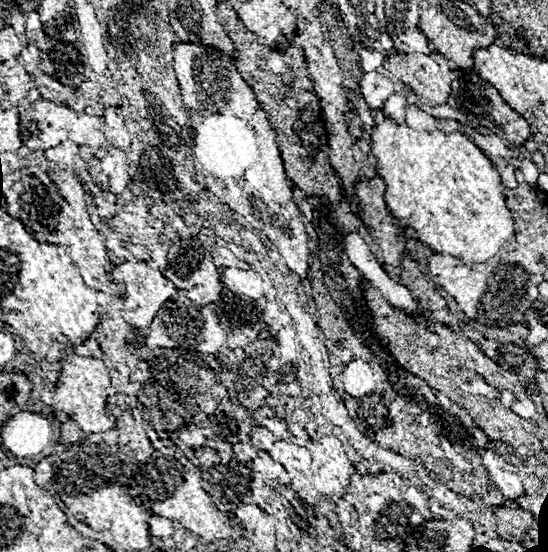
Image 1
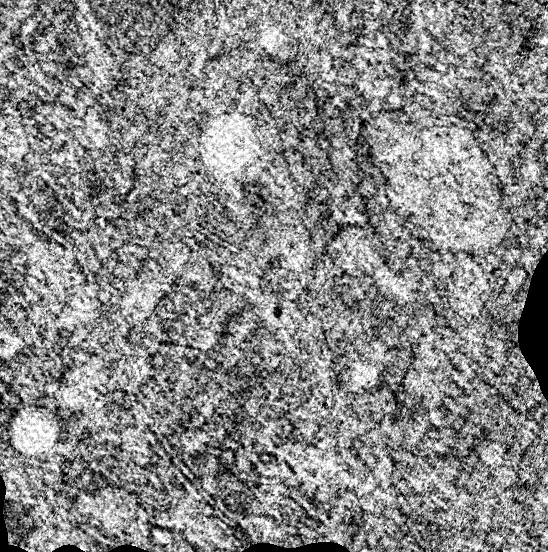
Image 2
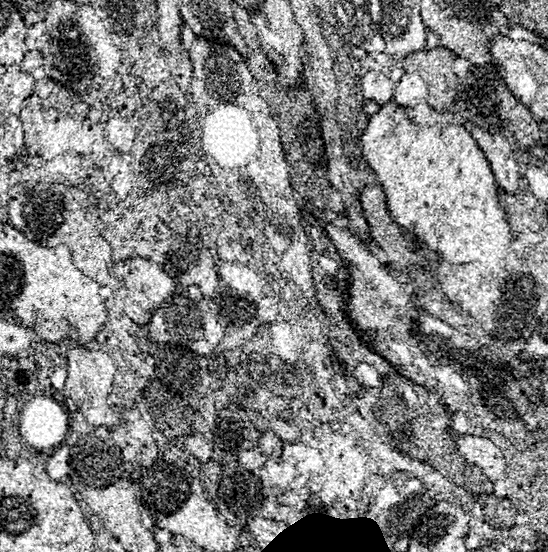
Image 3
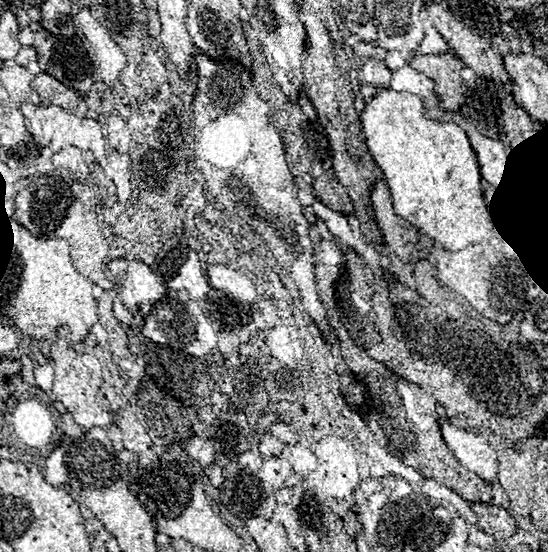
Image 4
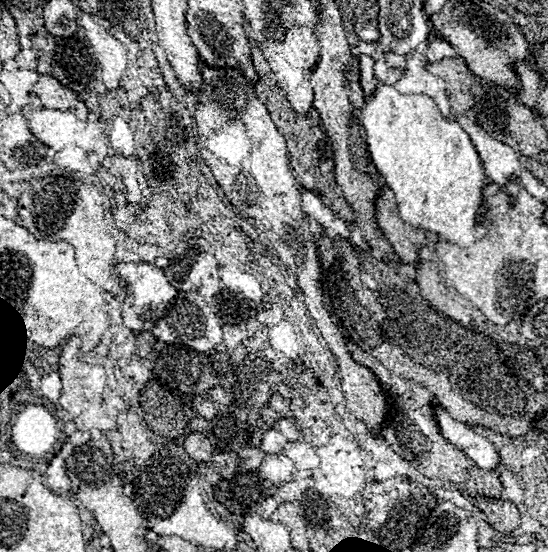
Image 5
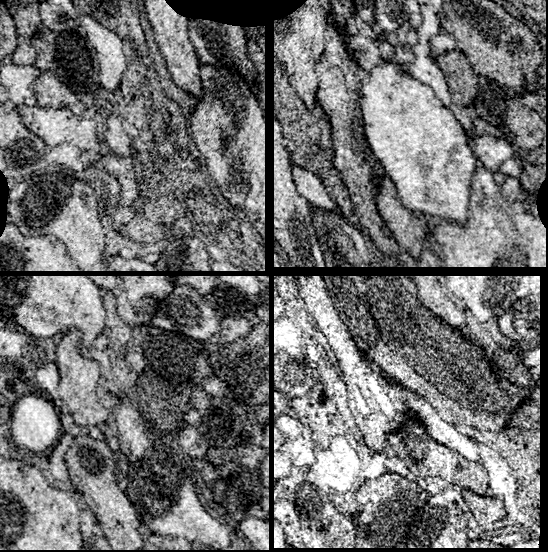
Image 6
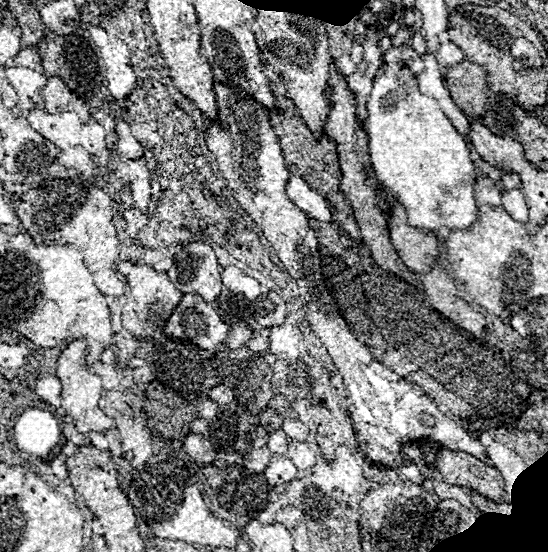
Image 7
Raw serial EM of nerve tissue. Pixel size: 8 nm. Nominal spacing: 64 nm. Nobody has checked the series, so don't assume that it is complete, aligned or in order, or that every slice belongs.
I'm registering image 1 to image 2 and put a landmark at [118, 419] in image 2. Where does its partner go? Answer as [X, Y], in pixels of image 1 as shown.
[117, 419]

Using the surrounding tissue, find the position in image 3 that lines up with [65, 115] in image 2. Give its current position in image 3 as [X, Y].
[65, 121]

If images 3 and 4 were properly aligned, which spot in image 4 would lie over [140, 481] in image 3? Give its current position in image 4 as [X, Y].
[139, 483]

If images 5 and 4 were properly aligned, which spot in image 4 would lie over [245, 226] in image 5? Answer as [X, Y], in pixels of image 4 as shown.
[237, 226]

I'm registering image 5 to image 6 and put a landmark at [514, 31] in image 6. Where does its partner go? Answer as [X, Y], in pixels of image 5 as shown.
[519, 36]

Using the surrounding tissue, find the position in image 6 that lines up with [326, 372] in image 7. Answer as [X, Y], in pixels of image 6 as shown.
[330, 374]

